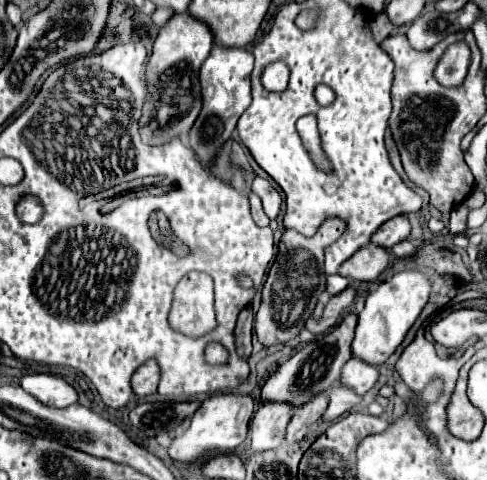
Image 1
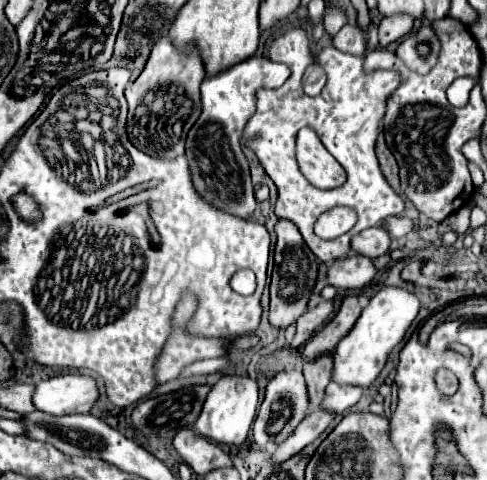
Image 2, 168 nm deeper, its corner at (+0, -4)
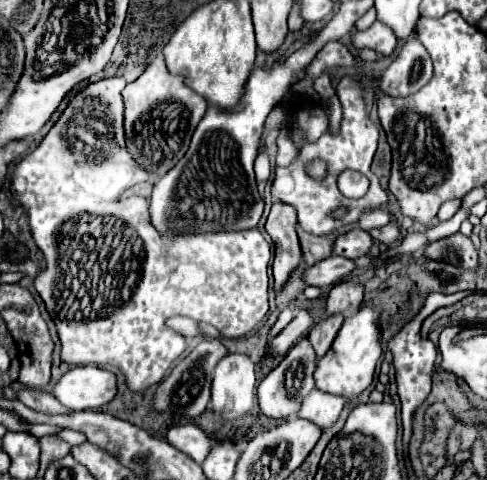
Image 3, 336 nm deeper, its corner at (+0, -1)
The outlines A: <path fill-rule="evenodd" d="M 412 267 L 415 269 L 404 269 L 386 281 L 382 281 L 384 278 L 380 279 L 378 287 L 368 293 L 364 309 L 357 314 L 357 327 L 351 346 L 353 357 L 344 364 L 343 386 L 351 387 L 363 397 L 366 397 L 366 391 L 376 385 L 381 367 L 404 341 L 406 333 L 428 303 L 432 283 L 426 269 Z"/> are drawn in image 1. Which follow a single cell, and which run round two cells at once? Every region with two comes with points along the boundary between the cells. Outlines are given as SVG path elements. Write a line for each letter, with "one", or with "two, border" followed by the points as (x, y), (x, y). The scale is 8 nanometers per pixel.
A: two, border (353, 356), (362, 358), (380, 367)

